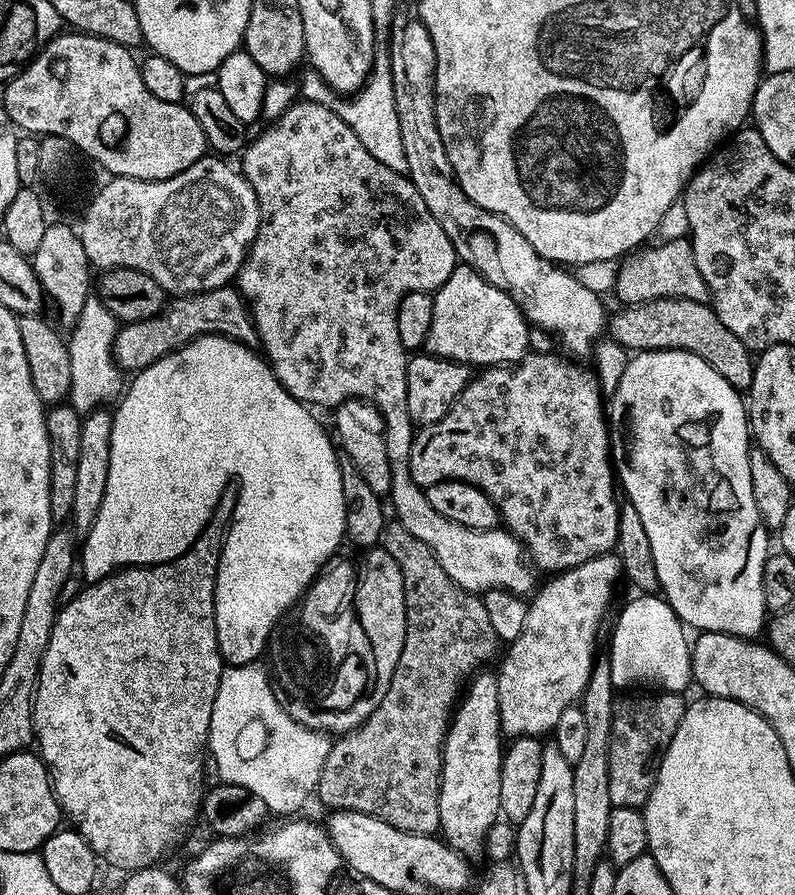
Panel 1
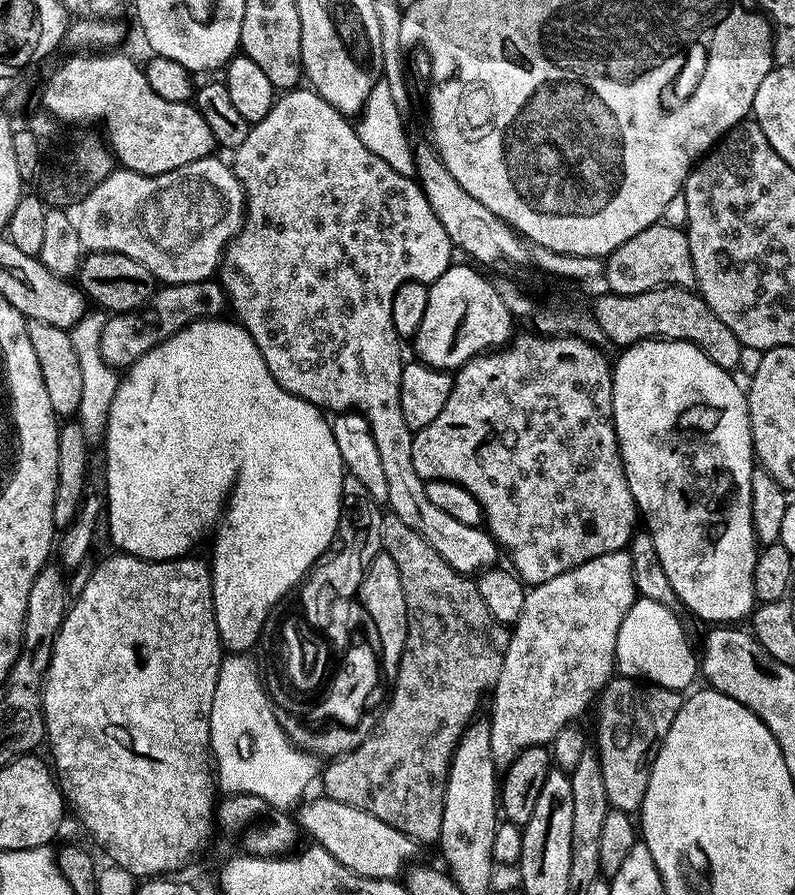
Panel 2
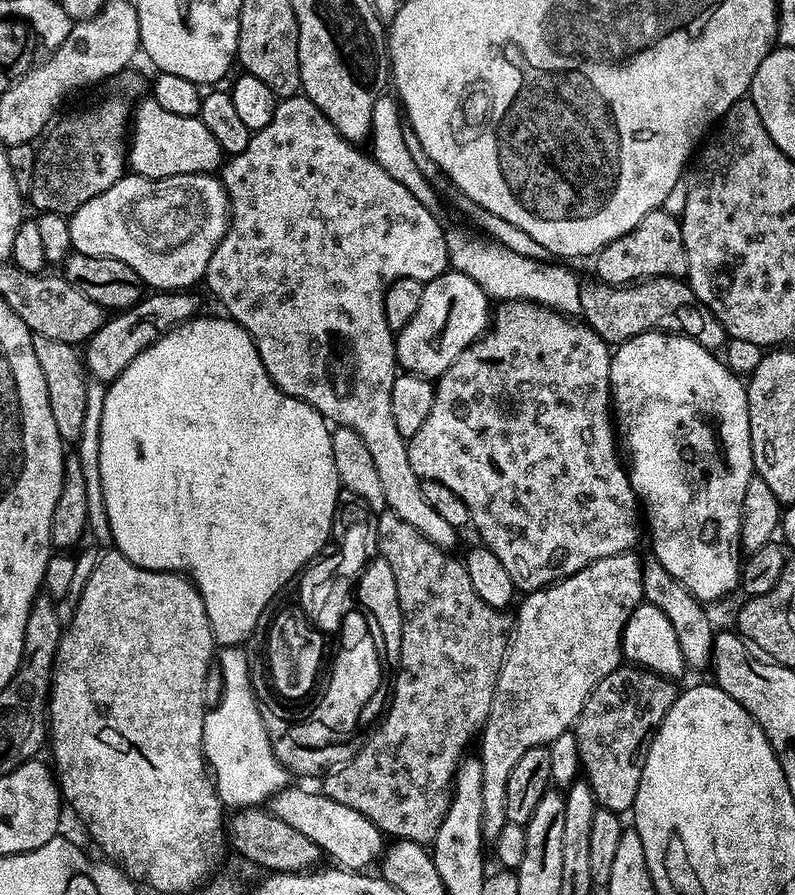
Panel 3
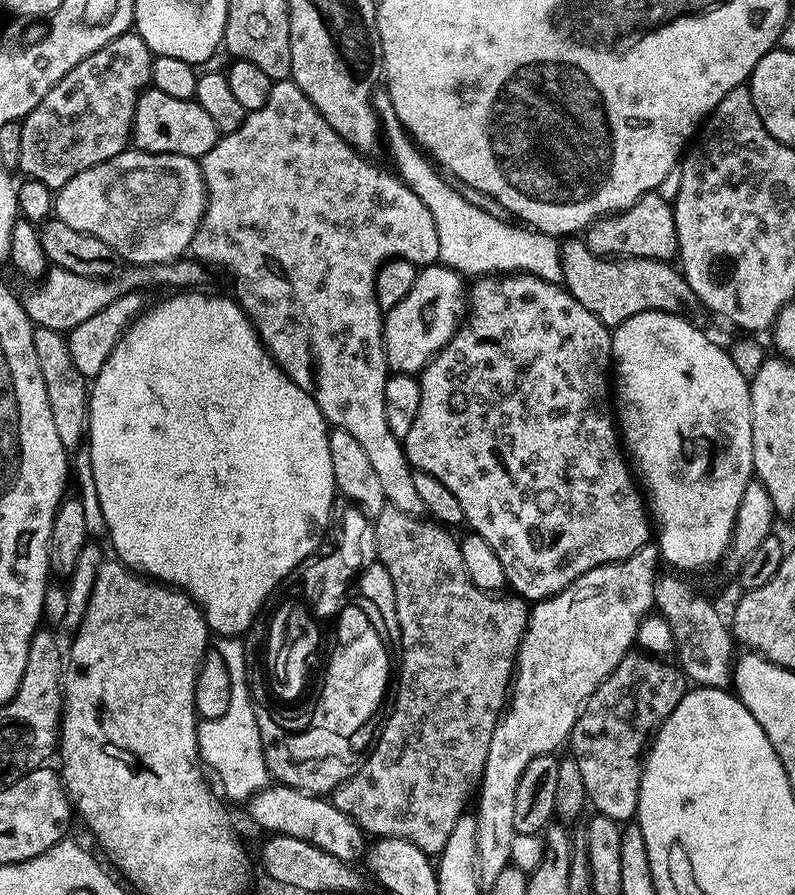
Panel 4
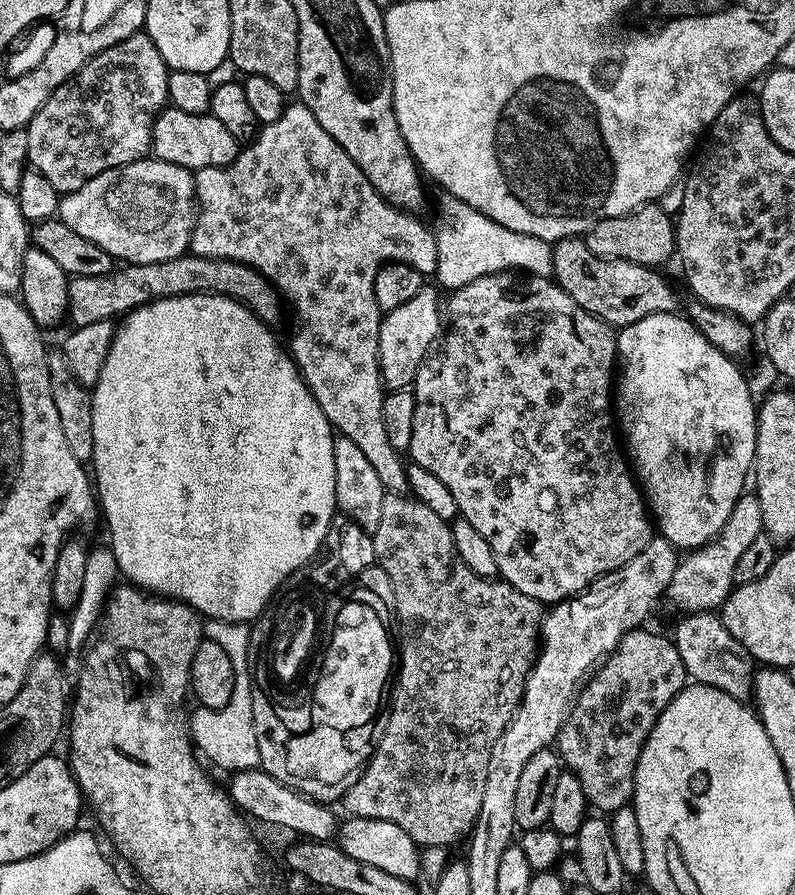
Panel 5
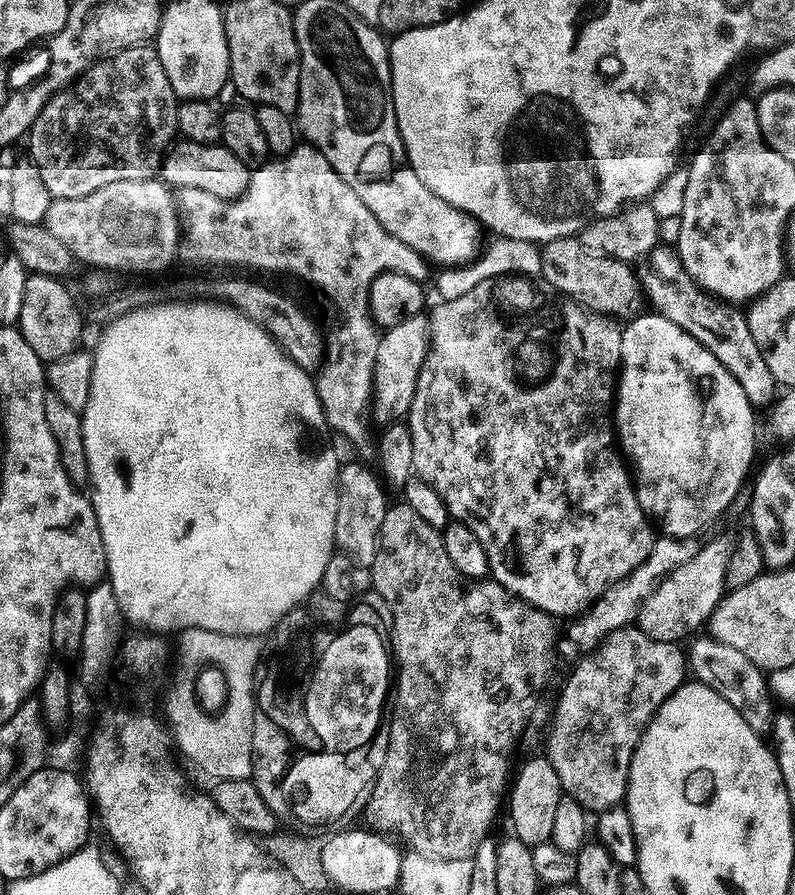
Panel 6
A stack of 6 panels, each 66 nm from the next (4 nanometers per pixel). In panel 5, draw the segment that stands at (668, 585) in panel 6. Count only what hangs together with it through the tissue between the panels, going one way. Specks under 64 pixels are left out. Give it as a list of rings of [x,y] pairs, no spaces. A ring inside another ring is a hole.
[[[745,494],[734,506],[729,516],[724,518],[724,525],[720,535],[709,540],[702,548],[689,551],[688,556],[677,563],[674,578],[670,582],[666,596],[672,599],[678,607],[689,613],[712,612],[719,609],[736,584],[736,567],[738,558],[746,551],[746,546],[754,542],[764,532],[762,522],[762,508],[758,506],[755,494]]]

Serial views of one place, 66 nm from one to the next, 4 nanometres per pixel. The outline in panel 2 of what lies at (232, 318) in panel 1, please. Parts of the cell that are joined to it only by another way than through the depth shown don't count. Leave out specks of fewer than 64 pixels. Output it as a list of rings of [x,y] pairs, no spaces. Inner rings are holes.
[[[215,279],[198,281],[196,284],[169,284],[161,287],[145,308],[107,317],[101,332],[101,356],[109,367],[127,370],[176,332],[181,332],[196,321],[219,317],[223,308],[226,308],[224,289]]]

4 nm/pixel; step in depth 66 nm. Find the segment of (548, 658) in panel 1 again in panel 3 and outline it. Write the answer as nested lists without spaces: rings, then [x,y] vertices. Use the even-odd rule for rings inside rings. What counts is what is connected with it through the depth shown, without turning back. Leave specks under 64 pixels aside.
[[[631,551],[602,558],[565,580],[558,580],[523,597],[524,605],[516,620],[514,616],[514,635],[510,640],[508,655],[496,680],[496,700],[486,712],[482,735],[478,740],[485,821],[492,822],[495,816],[505,815],[508,779],[512,777],[518,761],[526,753],[551,744],[554,738],[569,731],[582,714],[584,704],[593,699],[598,682],[621,667],[624,629],[632,612],[644,600],[644,569],[641,558],[636,555],[635,551]]]

